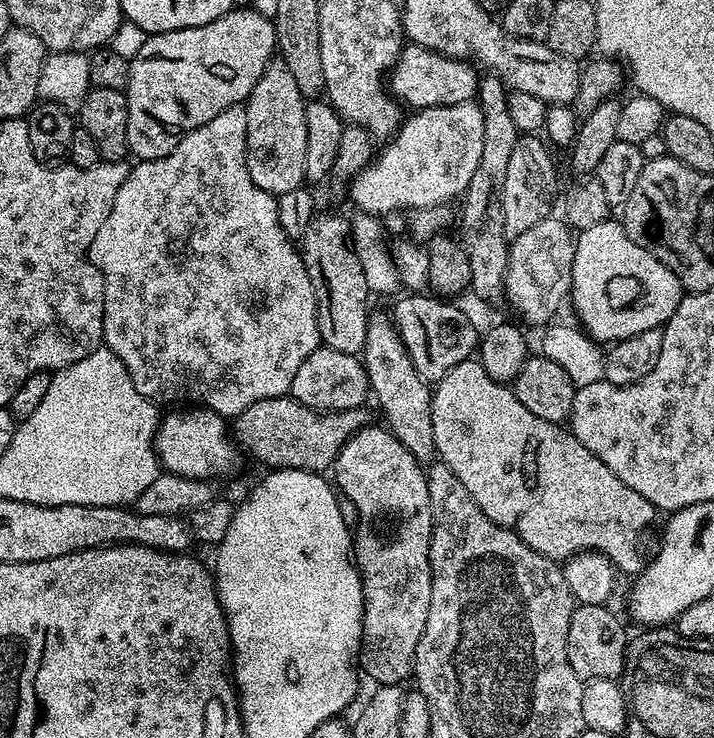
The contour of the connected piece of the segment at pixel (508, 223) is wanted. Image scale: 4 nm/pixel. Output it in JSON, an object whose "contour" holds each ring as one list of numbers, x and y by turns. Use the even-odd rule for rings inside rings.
{"contour":[[524,134,519,137,511,151,510,162,506,166,506,187,502,190,502,222,504,234,509,241,516,240,518,234,526,234,530,226,538,226,538,222,549,219,551,212,548,211,551,210,552,199,556,196,556,164,547,147,549,145,539,135]]}

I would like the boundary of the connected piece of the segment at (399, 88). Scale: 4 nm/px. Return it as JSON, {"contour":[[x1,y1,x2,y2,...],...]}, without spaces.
{"contour":[[408,42,400,52,395,66,390,69,390,88,412,110,466,104,477,95,480,86,481,77,476,76,475,71,477,69,468,60,455,60,452,56,431,52,429,48]]}

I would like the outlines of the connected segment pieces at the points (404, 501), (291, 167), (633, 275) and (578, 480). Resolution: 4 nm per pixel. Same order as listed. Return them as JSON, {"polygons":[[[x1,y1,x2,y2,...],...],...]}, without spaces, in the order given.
{"polygons":[[[365,426,360,431,354,433,342,446,342,450,336,456,334,465,334,473,336,472,336,480,334,484,342,493,343,499,348,500,356,507,356,512,360,515,360,529,354,532,354,559,356,568,360,571,362,578,362,594,364,595,364,629,362,630,362,655,359,657,358,664,364,672,372,680,377,680,377,685,394,684,403,685,404,679,413,675,416,666,416,651,418,650,418,642,422,638,422,630,426,630,426,617,430,615,430,590,432,589,432,571,430,570,430,562,428,555,430,554,430,542,432,541,432,507,430,506,430,490,428,489,428,477,425,469,416,461,414,454,410,454,410,450,406,450,406,446,402,446,402,442,398,442,398,438,388,431,387,427,372,428,373,426]],[[281,58,269,60,262,78,254,82,254,90,250,90,248,99,243,105,246,114,246,142,244,143,244,153,247,158,247,170,250,172,251,181,259,189,266,190,267,193,279,197,290,190,294,190,303,185,305,181,306,164,306,103,305,96,299,92,298,83,294,80,294,75,286,66,286,62]],[[609,218,596,226,581,231,575,237,574,266,572,267,572,290,570,308,576,311,575,319,593,340,597,342,615,342,625,340,634,334,642,334,642,330,663,328,678,310,682,297,685,295,678,278,654,254,650,254,638,242,634,242,626,234,623,223]],[[473,358,454,366,454,370,450,370,450,374,446,374,438,381,432,394,432,421,434,422,437,457,446,466,450,466,450,470,454,470,454,474,462,482,462,486,466,486,466,490,474,498,474,502,495,524,516,532,538,554,557,562,568,560,578,552,601,552,606,558,612,560,612,565,621,573,636,574,641,571,640,532,646,531,655,522,656,516,658,517,657,508,646,498,642,498,642,494,638,494,638,490,630,490,630,486,626,486,626,482,622,482,622,478,618,478,618,474,614,474,614,470,610,470,610,466,606,466,606,462,602,462,602,458,594,458,594,454,590,454,590,450,586,450,586,446,582,446,582,442,578,442,575,434,564,424,546,422,546,418,538,418,538,414,530,414,530,410,526,410,526,406,522,406,522,402,518,402,515,391,509,385,500,384,486,374,479,359]]]}

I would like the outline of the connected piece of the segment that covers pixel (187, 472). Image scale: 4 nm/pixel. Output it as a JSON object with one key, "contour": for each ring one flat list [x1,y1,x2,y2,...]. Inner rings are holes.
{"contour":[[199,406,169,412,172,413,165,415,156,428,156,459,163,471,212,482,215,476,228,476,235,470,238,444,230,435,230,424,225,417]]}

